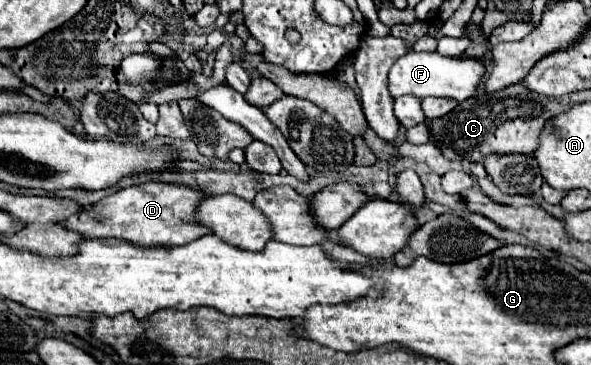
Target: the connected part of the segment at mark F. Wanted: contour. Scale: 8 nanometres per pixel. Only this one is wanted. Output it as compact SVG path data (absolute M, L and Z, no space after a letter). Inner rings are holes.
M409 51L401 59L393 63L389 69L389 95L393 99L401 95L413 97L451 97L455 101L465 101L475 93L475 87L483 79L485 65L483 61L469 59L469 57L443 57L435 53L415 53Z

